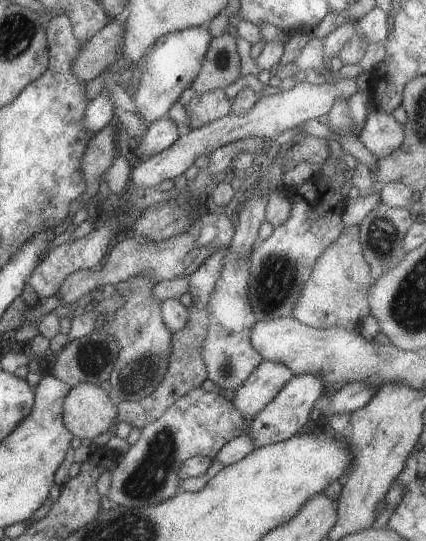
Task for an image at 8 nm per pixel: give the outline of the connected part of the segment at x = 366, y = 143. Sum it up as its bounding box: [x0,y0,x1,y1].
[356,102,404,157]

